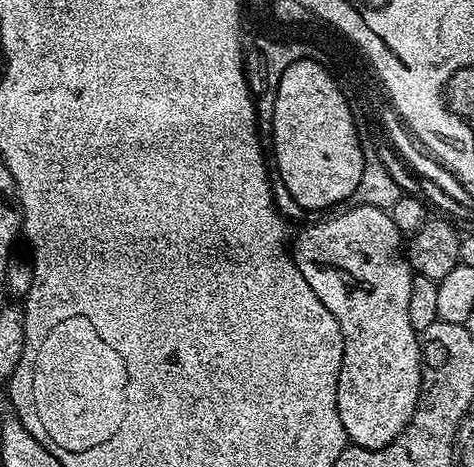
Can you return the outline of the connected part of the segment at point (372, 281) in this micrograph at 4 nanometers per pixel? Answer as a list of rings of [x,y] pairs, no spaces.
[[[371,205],[349,206],[341,211],[326,215],[329,216],[326,220],[321,220],[318,224],[303,229],[298,236],[296,233],[295,247],[292,249],[293,261],[297,264],[299,274],[303,274],[303,278],[307,278],[307,286],[311,286],[311,290],[315,290],[315,294],[319,294],[319,302],[323,302],[323,306],[327,306],[327,310],[331,310],[331,314],[335,314],[335,322],[339,322],[339,330],[343,334],[345,349],[343,350],[343,366],[337,383],[337,405],[339,406],[339,418],[343,422],[346,437],[359,448],[385,448],[408,428],[409,419],[413,417],[413,411],[417,409],[417,401],[421,399],[419,333],[411,326],[411,318],[407,318],[407,302],[411,299],[411,282],[415,273],[410,268],[406,253],[403,251],[401,231],[395,226],[395,222],[391,222],[388,211],[373,208]]]

